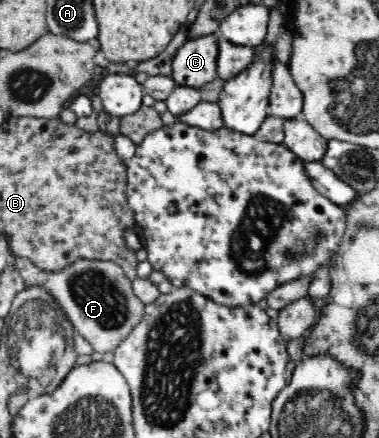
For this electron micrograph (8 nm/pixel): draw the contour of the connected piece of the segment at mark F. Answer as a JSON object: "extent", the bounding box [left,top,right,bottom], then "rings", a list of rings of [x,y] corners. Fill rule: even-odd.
{"extent":[43,259,145,352],"rings":[[[78,259],[61,271],[48,271],[43,289],[54,297],[63,313],[75,328],[76,334],[83,336],[93,348],[93,352],[113,352],[132,329],[142,320],[145,304],[133,293],[131,280],[123,268],[111,260]]]}

